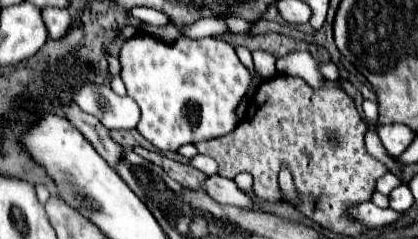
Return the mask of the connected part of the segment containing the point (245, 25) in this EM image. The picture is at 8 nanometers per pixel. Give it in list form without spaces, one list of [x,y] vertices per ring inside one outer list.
[[[229,16],[229,18],[225,18],[225,20],[227,20],[229,28],[231,28],[233,32],[239,32],[239,34],[249,32],[249,30],[251,30],[251,26],[253,26],[253,22],[247,22],[247,20],[237,18],[237,16]]]

